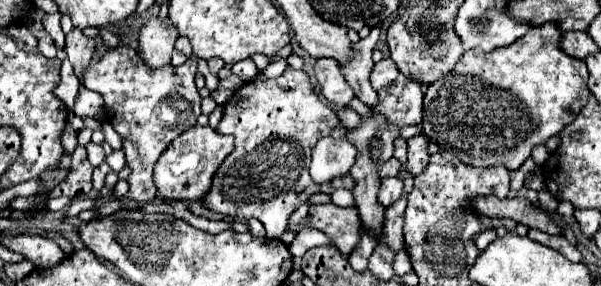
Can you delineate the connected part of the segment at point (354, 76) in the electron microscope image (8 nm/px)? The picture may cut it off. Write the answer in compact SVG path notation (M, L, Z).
M379 22L370 31L370 35L366 39L360 39L358 43L354 43L354 57L348 65L344 65L344 75L348 79L348 83L352 85L356 97L366 103L368 107L376 107L378 105L378 93L372 89L370 85L370 71L374 67L372 61L372 49L378 41L378 35L381 34L382 24Z

